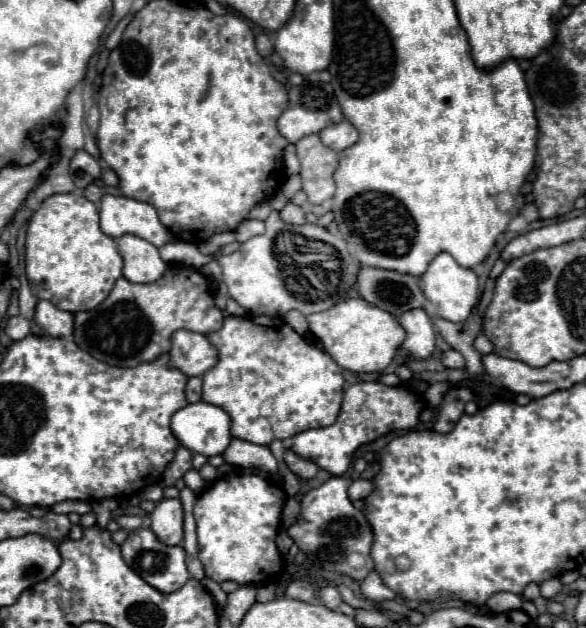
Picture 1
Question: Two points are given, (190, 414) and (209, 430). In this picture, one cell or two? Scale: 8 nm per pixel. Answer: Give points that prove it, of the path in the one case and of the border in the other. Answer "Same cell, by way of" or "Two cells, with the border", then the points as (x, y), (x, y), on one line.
Same cell, by way of (201, 417)

